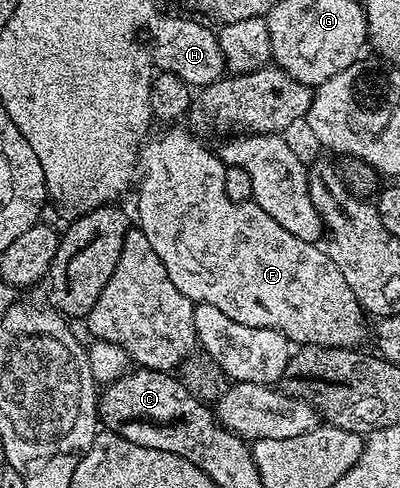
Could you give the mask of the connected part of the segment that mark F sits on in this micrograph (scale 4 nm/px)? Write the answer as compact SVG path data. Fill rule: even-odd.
M176 128L165 129L168 131L158 135L157 138L149 137L141 149L138 159L140 191L136 194L136 218L140 221L137 222L138 228L146 236L146 240L150 240L150 248L154 248L154 252L158 252L158 260L162 260L162 264L166 264L166 272L170 276L170 280L174 280L174 288L178 288L178 292L182 292L182 296L186 296L194 304L198 302L214 304L214 308L226 312L226 316L230 316L230 320L238 320L238 324L250 324L250 328L274 328L300 346L363 347L365 345L364 337L367 334L369 337L370 334L370 326L368 330L367 324L364 323L365 311L354 296L354 292L350 292L350 284L346 284L346 276L342 276L342 272L338 272L338 264L334 264L327 249L321 248L315 242L298 240L298 236L286 232L286 228L282 228L282 224L276 223L268 213L262 212L262 208L256 202L251 200L235 202L228 195L228 178L223 174L225 171L222 169L219 157L213 151L211 154L198 139L191 138L182 130L172 129Z

